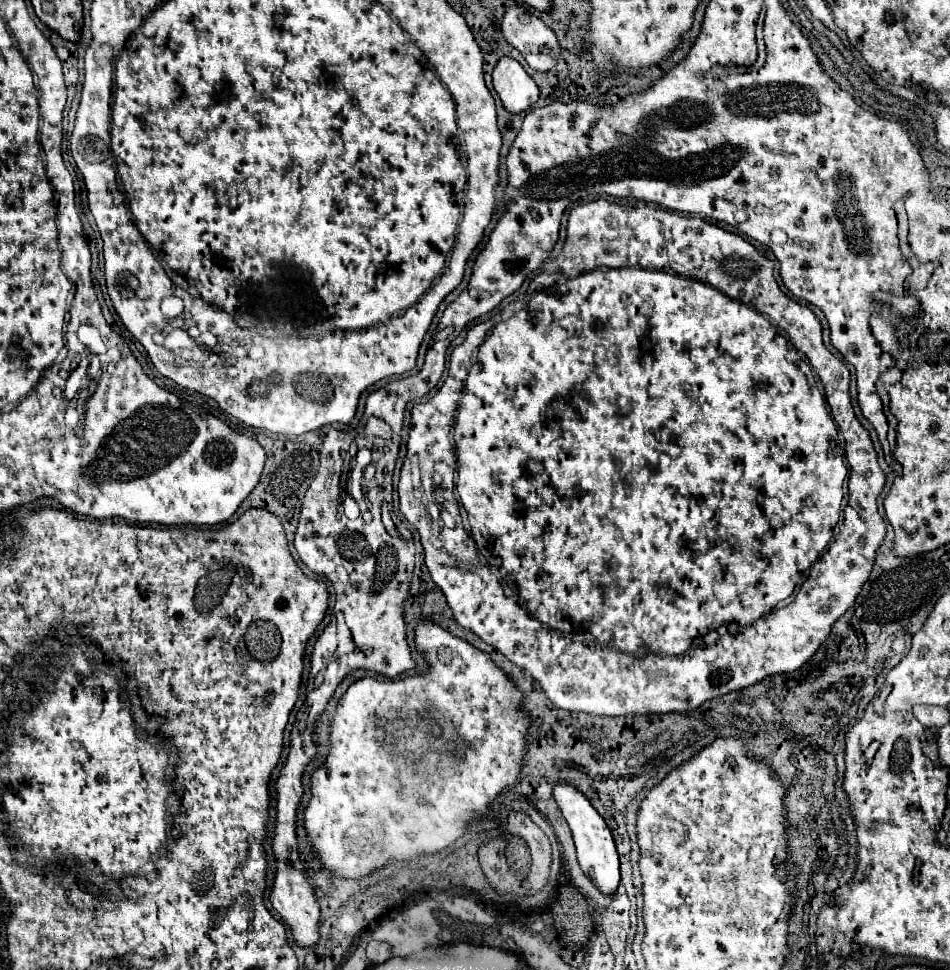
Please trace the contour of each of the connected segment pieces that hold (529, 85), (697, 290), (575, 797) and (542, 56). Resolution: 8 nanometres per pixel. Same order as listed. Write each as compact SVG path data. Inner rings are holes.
M502 56L492 72L494 90L502 100L502 106L512 112L520 114L524 110L530 110L538 100L538 86L536 82L526 74L526 70L510 56Z
M600 198L600 200L594 200L594 202L588 202L588 204L580 204L580 206L576 206L576 208L574 208L574 210L572 210L572 212L570 212L570 216L568 216L568 236L566 236L566 246L564 246L564 250L562 250L562 254L560 254L560 256L558 256L558 258L554 258L554 260L550 260L550 262L546 262L546 266L544 266L544 270L542 270L542 272L540 272L540 274L538 274L538 276L536 276L536 278L534 278L534 280L532 280L532 284L530 284L530 290L532 290L532 292L538 292L538 290L540 290L540 288L544 288L544 290L542 290L542 292L538 292L538 294L534 294L534 296L532 296L532 298L530 298L530 302L528 302L528 304L526 304L526 306L524 306L524 308L522 308L522 310L518 310L518 312L516 312L516 314L514 314L514 316L512 316L512 318L508 318L508 320L504 320L504 322L500 322L500 324L496 324L496 326L494 326L494 330L492 330L492 332L490 332L490 328L492 328L492 322L488 322L488 320L486 320L486 322L480 322L480 324L476 324L476 326L472 326L472 328L470 328L470 330L468 330L468 336L466 336L466 340L464 340L464 342L462 342L462 344L460 344L460 346L456 346L456 348L454 348L454 350L452 350L452 356L450 356L450 370L448 370L448 378L446 378L446 380L444 380L444 384L442 384L442 388L440 388L440 390L438 390L438 394L436 394L436 396L434 396L434 398L430 398L430 400L428 400L428 402L424 402L424 404L414 404L414 408L412 408L412 428L410 428L410 432L408 432L408 442L406 442L406 448L408 448L408 452L406 452L406 458L404 458L404 464L402 464L402 472L400 472L400 482L398 482L398 496L400 496L400 512L402 512L402 514L404 514L404 518L406 518L406 520L408 520L408 522L410 522L410 524L412 524L412 526L414 526L414 528L416 528L416 530L418 530L418 534L420 534L420 540L422 540L422 546L424 546L424 554L426 554L426 566L428 566L428 570L430 570L430 576L432 576L432 580L434 580L434 584L436 584L436 586L438 586L438 588L440 588L440 590L442 590L442 592L444 592L444 596L446 596L446 600L448 600L448 606L450 606L450 608L452 608L452 614L454 614L454 618L456 618L456 622L458 622L458 624L460 624L460 626L462 626L462 628L466 628L466 630L472 630L472 632L474 632L474 634L476 634L476 636L480 636L480 638L482 638L482 640L484 640L484 642L486 642L486 644L490 644L490 646L492 646L492 648L496 648L496 650L498 650L498 652L502 652L502 654L504 654L504 656L506 656L506 658L508 658L508 660L510 660L510 662L512 662L512 664L516 664L516 666L520 666L520 668L524 668L524 670L526 670L526 672L528 672L528 674L530 674L530 676L532 676L532 678L534 678L534 680L536 680L536 682L538 682L538 684L540 684L540 688L542 688L542 690L544 690L544 694L546 694L546 696L548 696L548 698L550 698L550 700L552 700L552 704L554 704L554 706L558 706L558 708L562 708L562 710L568 710L568 712L586 712L586 714L600 714L600 716L626 716L626 714L666 714L666 712L688 712L688 710L696 710L696 708L698 708L698 706L702 706L702 704L704 704L704 702L708 702L708 700L712 700L712 698L718 698L718 696L724 696L724 694L730 694L730 692L734 692L734 690L742 690L742 688L748 688L748 686L752 686L752 684L756 684L756 682L760 682L760 680L764 680L764 678L768 678L768 676L774 676L774 674L786 674L786 672L794 672L794 670L798 670L798 668L800 668L800 666L802 666L802 664L804 664L804 662L806 662L806 660L808 660L808 658L810 658L810 656L812 656L812 654L814 654L814 652L816 652L816 650L818 650L818 648L820 648L820 644L822 644L822 642L824 642L824 640L826 640L826 638L828 638L828 634L830 634L830 628L832 628L832 624L834 624L834 622L836 622L836 620L838 620L838 618L840 618L840 616L842 616L842 614L844 614L844 612L846 612L846 610L848 610L848 608L850 608L850 606L852 606L852 604L854 604L854 600L856 600L856 596L858 596L858 594L860 594L860 588L862 588L862 584L864 584L864 580L866 580L866 578L868 578L868 574L870 574L870 570L872 570L872 564L874 564L874 556L876 556L876 550L878 550L878 546L880 546L880 544L882 544L882 540L884 540L884 536L886 536L886 526L884 526L884 520L882 520L882 518L880 518L880 514L878 514L878 509L877 509L877 498L878 498L878 494L880 494L880 490L882 490L882 488L884 488L884 482L886 482L886 476L884 476L884 472L882 472L882 470L880 470L880 466L878 466L878 460L876 460L876 452L874 452L874 446L872 446L872 440L870 440L870 436L868 436L868 430L866 430L866 428L864 428L864 426L862 426L862 424L860 424L860 422L858 422L858 418L856 418L856 416L854 416L854 410L852 410L852 402L850 402L850 396L848 396L848 384L850 384L850 372L848 372L848 368L846 368L846 366L844 366L844 362L842 362L842 360L840 360L840 358L838 358L838 356L834 356L834 354L832 354L832 352L828 352L828 350L826 350L826 346L824 346L824 342L822 342L822 328L820 328L820 322L818 322L818 318L816 318L816 316L814 316L814 314L812 314L812 310L810 310L810 308L806 308L806 306L800 306L800 304L798 304L798 302L794 302L794 300L790 300L790 298L788 298L788 296L786 296L786 294L784 294L784 292L782 292L782 290L780 290L780 288L778 288L778 284L776 284L776 280L774 280L774 274L772 274L772 270L774 270L774 262L772 262L772 260L768 260L768 258L766 258L766 256L762 256L762 254L760 254L760 252L758 252L758 250L756 250L756 248L754 248L754 246L752 246L752 244L750 244L750 242L746 242L746 240L744 240L744 238L742 238L742 236L738 236L738 234L734 234L734 232L728 232L728 230L722 230L722 228L718 228L718 226L714 226L714 224L708 224L708 222L704 222L704 220L700 220L700 218L696 218L696 216L682 216L682 214L676 214L676 212L666 212L666 210L662 210L662 208L648 208L648 206L638 206L638 208L624 208L624 206L620 206L620 204L616 204L616 202L608 202L608 200L604 200L604 198ZM782 328L784 328L784 330L783 330L783 331L784 331L784 332L786 332L786 336L788 336L788 340L792 340L792 343L791 343L791 342L788 342L788 340L786 340L786 338L784 338L784 336L782 336L782 334L779 334L779 333L778 333L778 330L779 330L779 329L782 329ZM824 396L825 396L825 399L826 399L826 402L827 402L827 404L828 404L828 406L829 406L829 408L830 408L830 412L831 412L831 415L832 415L832 418L834 418L834 420L836 420L836 426L838 426L838 427L837 427L837 439L836 439L836 426L834 426L834 420L832 420L832 418L830 418L830 416L828 416L828 412L826 412L826 406L824 406ZM849 466L850 466L850 468L852 468L852 472L850 472L850 478L848 478L848 502L847 502L847 504L846 504L846 507L845 507L845 508L844 508L844 519L843 519L843 522L842 522L842 526L840 526L840 524L839 524L839 522L840 522L840 518L841 518L841 513L840 513L840 502L843 502L843 500L842 500L842 490L843 490L843 487L842 487L842 484L844 484L844 478L847 478L847 477L848 477L848 474L849 474ZM797 586L799 586L799 587L800 587L800 588L799 588L799 589L800 589L800 590L798 590L798 592L797 592L797 594L796 594L796 597L795 597L795 598L794 598L794 602L793 602L793 601L792 601L792 602L790 602L790 603L789 603L789 604L788 604L788 605L786 605L786 606L780 606L780 605L784 605L784 604L783 604L783 601L784 601L784 600L786 600L786 598L788 598L788 597L789 597L789 596L790 596L790 594L792 594L792 593L793 593L793 592L794 592L794 590L795 590L795 589L794 589L794 588L796 588L796 587L797 587ZM504 588L506 588L506 590L507 590L507 591L508 591L508 592L509 592L509 590L510 590L510 591L512 591L512 589L513 589L513 597L507 597L507 596L506 596L506 595L505 595L505 593L504 593ZM722 626L724 626L724 630L726 630L726 632L738 632L738 630L742 630L742 628L744 628L744 632L738 632L738 634L734 634L734 636L722 636L722 638L720 638L720 640L718 640L718 639L719 639L719 637L720 637L720 636L719 636L719 634L718 634L718 633L717 633L717 632L716 632L716 630L718 630L718 628L722 628ZM561 632L564 632L564 634L580 634L580 632L590 632L590 634L592 634L592 638L594 638L594 642L598 642L598 644L597 644L597 643L592 643L592 644L590 644L590 645L589 645L589 646L586 646L586 644L583 644L583 643L582 643L582 642L581 642L581 641L580 641L580 640L578 640L578 639L575 639L575 638L572 638L572 635L564 635L564 634L561 634ZM702 638L703 638L703 641L704 641L704 642L705 642L705 644L707 644L707 643L714 643L714 642L716 642L716 641L717 641L717 640L718 640L718 642L716 642L716 644L712 644L712 646L704 646L704 648L694 648L694 650L690 650L690 648L692 648L692 646L696 646L696 644L698 644L698 640L702 640Z
M556 782L552 794L554 794L554 800L556 800L562 816L566 818L566 822L572 830L580 868L592 878L592 882L602 892L612 894L618 888L618 882L620 882L620 862L618 862L618 852L616 852L614 840L612 840L610 828L606 826L604 818L594 810L590 800L576 786L572 786L570 782Z
M510 6L500 22L500 30L506 42L512 44L534 70L546 72L554 68L560 44L554 32L538 16L524 10L524 6Z

